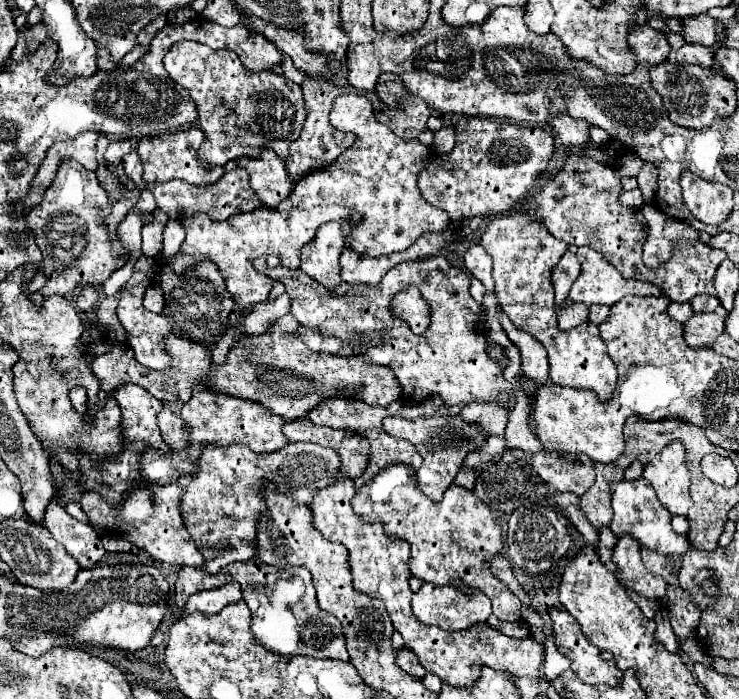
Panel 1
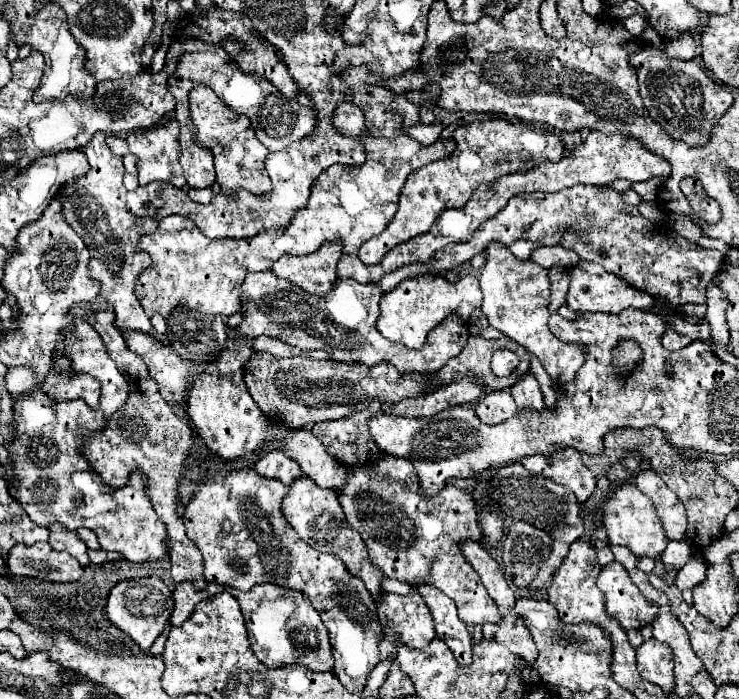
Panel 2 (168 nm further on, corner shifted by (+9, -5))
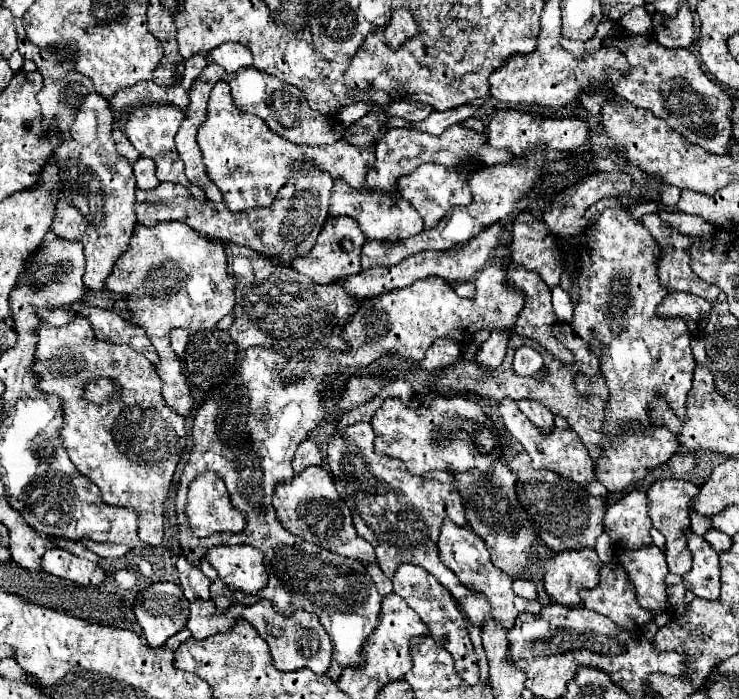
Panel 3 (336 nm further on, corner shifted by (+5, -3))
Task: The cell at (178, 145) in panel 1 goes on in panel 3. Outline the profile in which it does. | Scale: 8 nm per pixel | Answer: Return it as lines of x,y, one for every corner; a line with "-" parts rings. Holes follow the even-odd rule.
145,105
145,107
129,111
123,133
143,157
149,157
155,161
159,181
169,181
169,183
179,183
189,187
189,181
185,177
185,165
181,163
181,157
173,141
179,131
181,119
185,119
185,113
173,105

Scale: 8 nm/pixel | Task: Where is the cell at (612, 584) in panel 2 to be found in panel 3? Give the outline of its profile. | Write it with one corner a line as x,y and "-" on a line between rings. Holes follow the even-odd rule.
613,561
601,567
597,589
581,589
581,601
585,609
597,611
617,623
621,629
639,629
653,615
637,605
635,591
623,571
623,567

